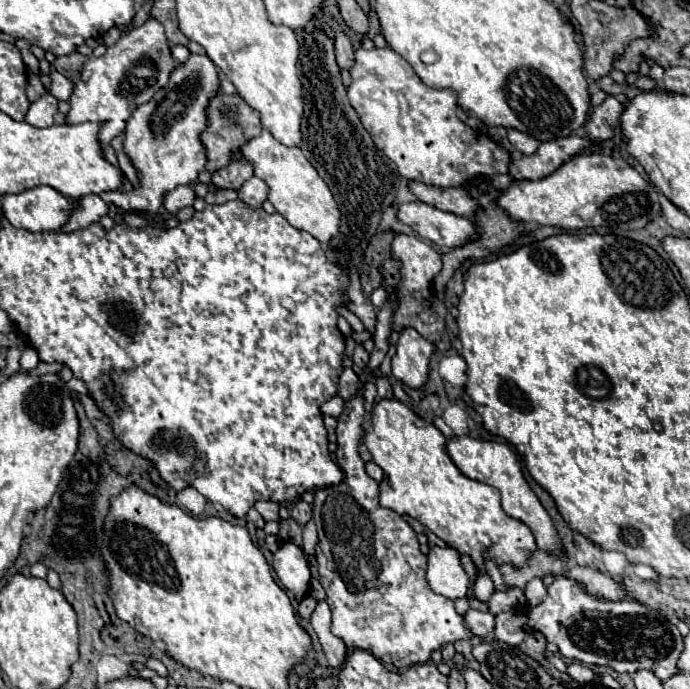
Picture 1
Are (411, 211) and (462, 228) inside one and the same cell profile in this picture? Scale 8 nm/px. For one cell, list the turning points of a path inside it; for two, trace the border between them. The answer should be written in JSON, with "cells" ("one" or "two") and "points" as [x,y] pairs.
{"cells":"one","points":[[436,218]]}

